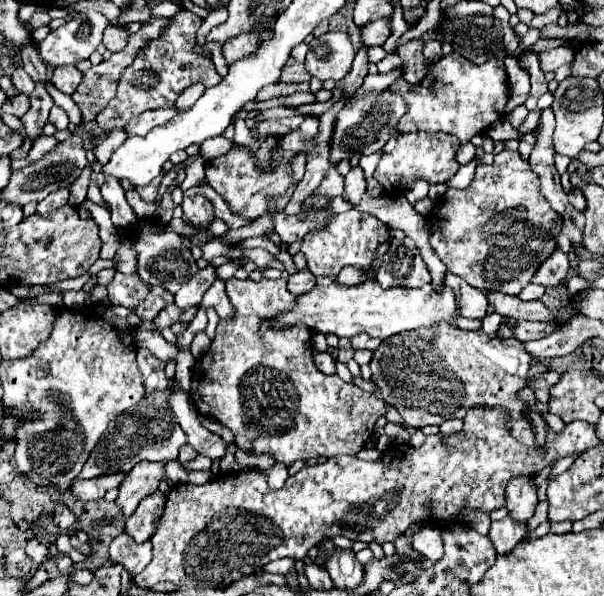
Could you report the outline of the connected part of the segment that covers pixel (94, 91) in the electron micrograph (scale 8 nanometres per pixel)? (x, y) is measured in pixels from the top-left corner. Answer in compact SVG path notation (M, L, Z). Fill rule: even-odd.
M150 20L150 22L142 24L142 28L140 28L136 34L130 34L128 44L126 44L124 50L114 52L108 60L102 60L100 64L96 64L96 66L92 66L88 72L84 72L84 78L82 78L82 82L80 82L80 86L78 86L78 92L72 94L72 100L74 100L74 102L78 104L78 108L82 110L82 124L90 124L90 122L96 118L96 114L114 98L114 94L116 94L116 84L118 84L118 80L120 80L124 68L132 64L136 52L138 52L142 46L146 46L146 40L152 40L152 38L158 38L158 36L160 36L162 28L164 28L168 22L170 22L170 20Z

